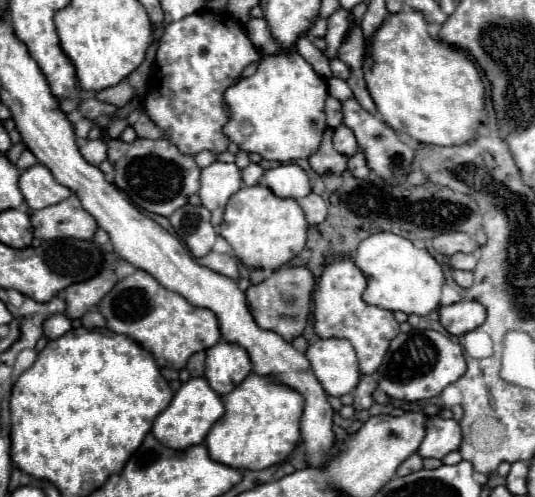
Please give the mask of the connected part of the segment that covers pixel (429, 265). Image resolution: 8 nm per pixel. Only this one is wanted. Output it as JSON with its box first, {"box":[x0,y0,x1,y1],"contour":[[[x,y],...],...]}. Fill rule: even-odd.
{"box":[352,233,444,317],"contour":[[[376,233],[358,245],[352,261],[366,275],[368,287],[362,299],[368,305],[422,317],[440,305],[440,291],[444,285],[442,267],[426,249],[416,247],[412,241],[394,233]]]}

